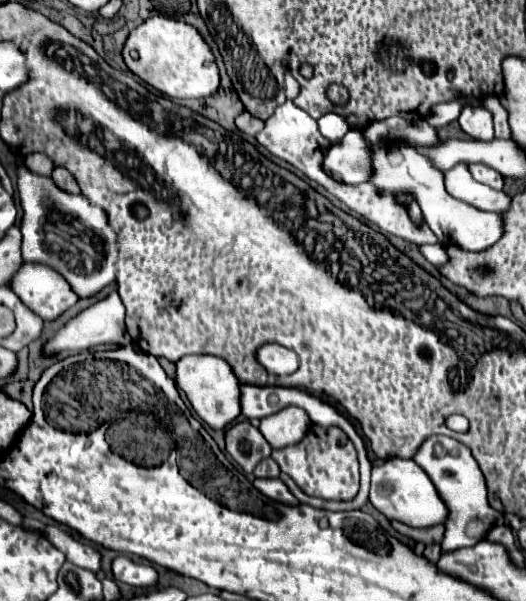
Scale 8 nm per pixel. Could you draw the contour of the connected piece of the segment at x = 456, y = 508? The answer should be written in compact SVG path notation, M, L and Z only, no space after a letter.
M432 435L420 445L420 451L416 451L412 461L416 461L428 473L428 477L436 485L440 497L444 499L444 503L450 509L450 515L446 521L446 535L442 541L442 553L458 551L460 547L472 547L480 539L484 539L486 533L494 525L504 523L502 513L492 509L488 503L484 475L466 445L462 445L460 441L456 441L452 437Z

